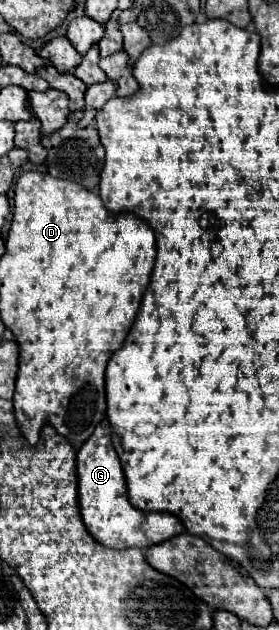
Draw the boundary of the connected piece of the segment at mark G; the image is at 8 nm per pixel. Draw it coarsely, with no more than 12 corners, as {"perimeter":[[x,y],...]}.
{"perimeter":[[103,419],[79,449],[79,509],[111,549],[147,549],[185,531],[129,503]]}

